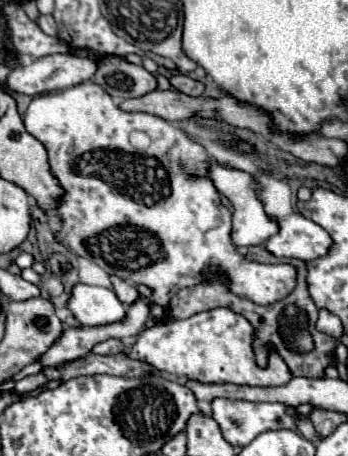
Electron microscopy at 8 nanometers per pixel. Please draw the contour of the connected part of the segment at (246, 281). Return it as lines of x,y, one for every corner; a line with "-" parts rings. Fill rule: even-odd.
93,81
79,83
65,91
37,95
29,103
23,123
26,130
33,133
33,137
47,149
51,171
65,189
65,197
61,199
57,213
61,217
61,235
69,239
73,251
93,261
107,273
129,279
129,283
143,283
153,291
151,297
142,297
129,306
121,323
109,323
109,327
65,327
65,335
61,335
61,339
57,339
57,343
53,343
53,347
49,347
49,351
39,357
43,365
59,367
61,363
85,357
99,341
137,335
151,315
149,303
165,307
181,287
205,283
213,275
225,277
227,285
237,297
251,299
257,305
271,305
281,301
295,289
297,269
293,265
267,265
239,255
231,241
231,213
221,205
219,193
207,177
211,159
201,145
185,137
185,133
173,123
149,113
121,111
113,99
-
137,131
149,137
149,145
143,149
131,145
131,135
-
191,175
199,177
191,181

